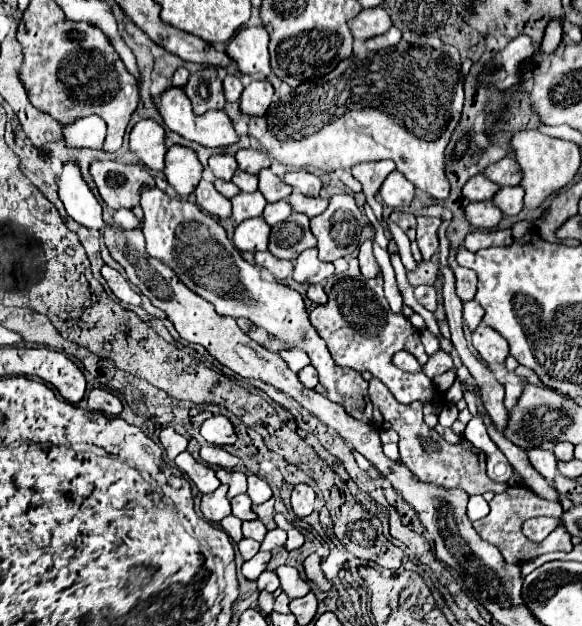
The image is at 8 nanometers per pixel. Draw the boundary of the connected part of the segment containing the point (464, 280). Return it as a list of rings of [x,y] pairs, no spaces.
[[[455,266],[453,272],[455,272],[455,278],[457,278],[457,296],[463,302],[469,302],[471,298],[475,298],[477,274],[471,268],[463,268],[463,266]]]

